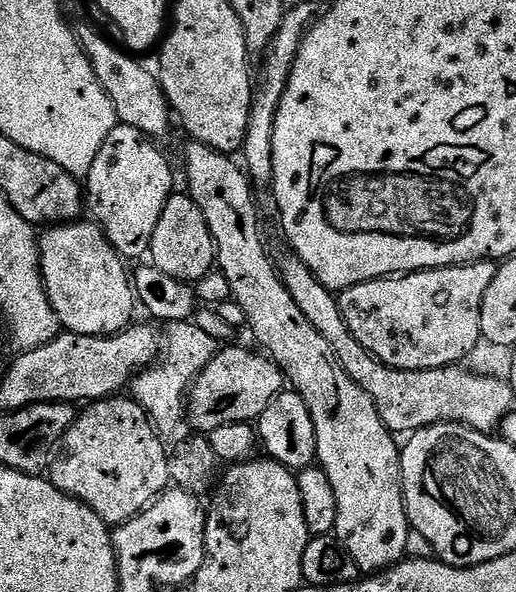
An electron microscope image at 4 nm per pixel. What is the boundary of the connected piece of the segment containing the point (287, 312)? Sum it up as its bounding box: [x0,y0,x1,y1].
[185,140,411,575]

